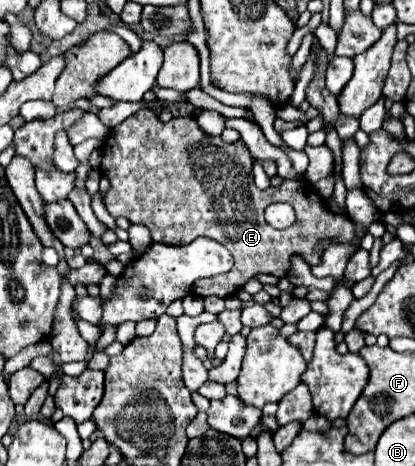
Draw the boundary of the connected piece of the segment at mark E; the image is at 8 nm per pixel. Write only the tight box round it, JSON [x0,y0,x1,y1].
[100,108,358,298]

